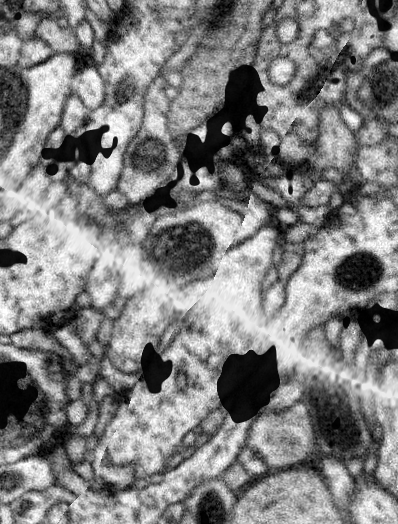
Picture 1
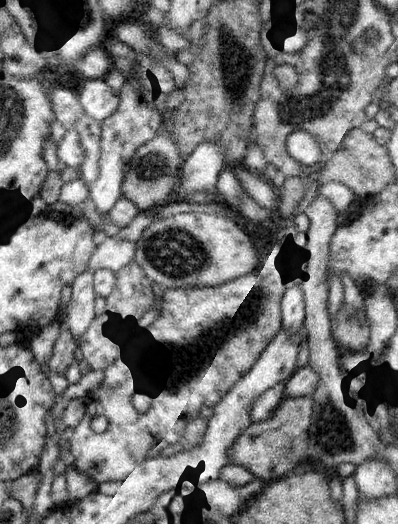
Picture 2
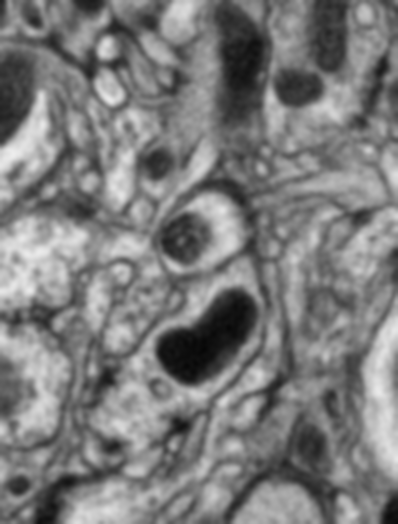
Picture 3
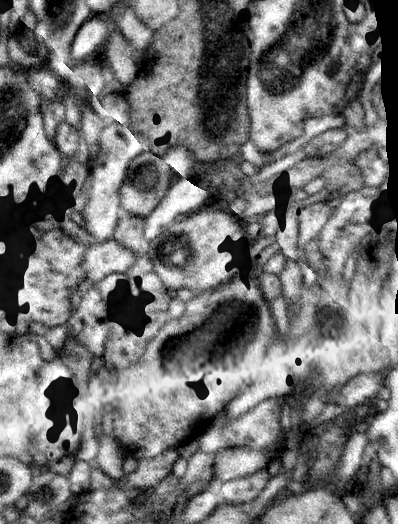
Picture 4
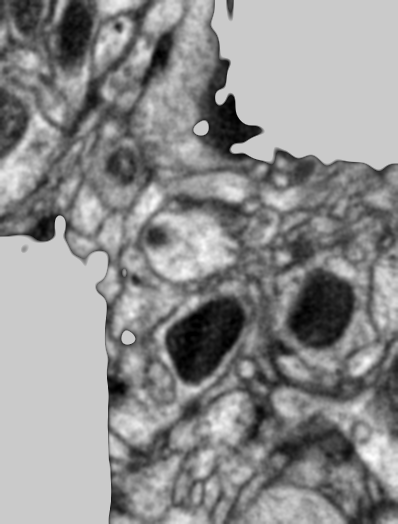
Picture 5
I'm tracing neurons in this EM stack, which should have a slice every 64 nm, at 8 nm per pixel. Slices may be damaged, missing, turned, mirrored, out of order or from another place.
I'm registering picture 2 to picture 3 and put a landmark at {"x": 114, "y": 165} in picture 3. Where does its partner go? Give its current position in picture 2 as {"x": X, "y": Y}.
{"x": 99, "y": 173}

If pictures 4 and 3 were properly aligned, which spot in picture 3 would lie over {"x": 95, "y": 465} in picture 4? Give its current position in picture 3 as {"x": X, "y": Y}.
{"x": 75, "y": 456}

